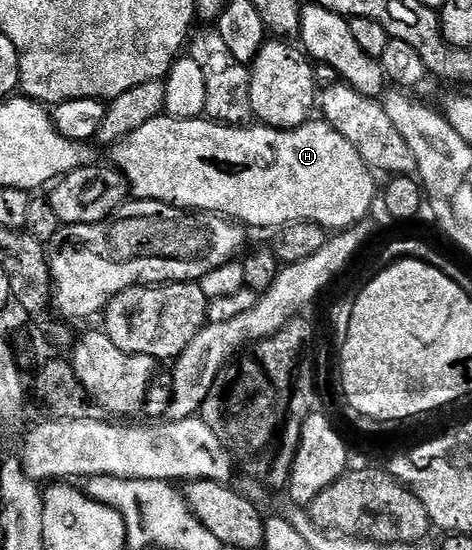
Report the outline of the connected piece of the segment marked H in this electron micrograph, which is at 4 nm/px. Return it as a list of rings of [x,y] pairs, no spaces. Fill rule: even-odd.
[[[163,113],[158,118],[148,121],[148,125],[140,125],[140,129],[136,129],[136,133],[113,144],[112,151],[114,151],[113,166],[117,167],[125,177],[127,188],[132,192],[135,200],[151,199],[161,203],[171,203],[174,207],[199,213],[217,213],[219,216],[237,221],[250,229],[253,227],[277,229],[284,226],[285,223],[319,223],[320,226],[337,233],[345,231],[346,228],[353,227],[355,224],[361,224],[366,219],[364,217],[369,213],[370,206],[376,203],[376,191],[374,195],[375,172],[366,166],[366,162],[362,160],[360,153],[356,153],[356,149],[351,143],[344,141],[344,137],[340,137],[340,133],[336,133],[336,129],[332,129],[332,125],[325,121],[311,121],[296,129],[281,131],[261,125],[230,126],[226,123],[215,123],[207,117],[174,119],[170,114]]]

